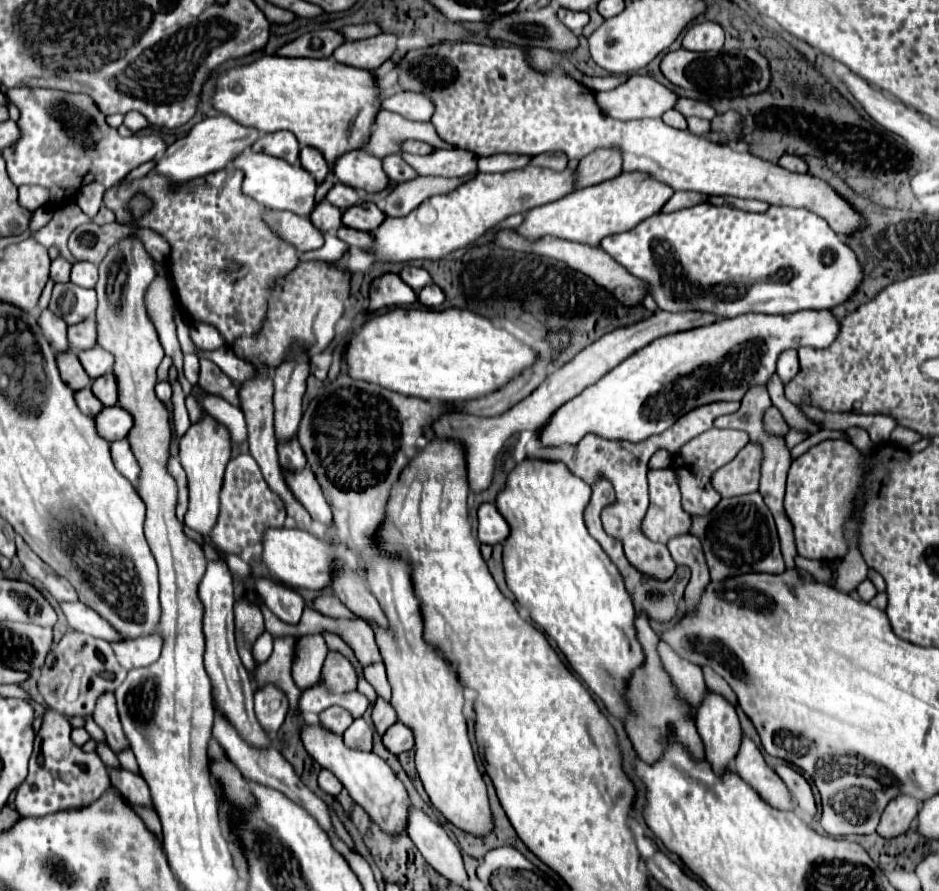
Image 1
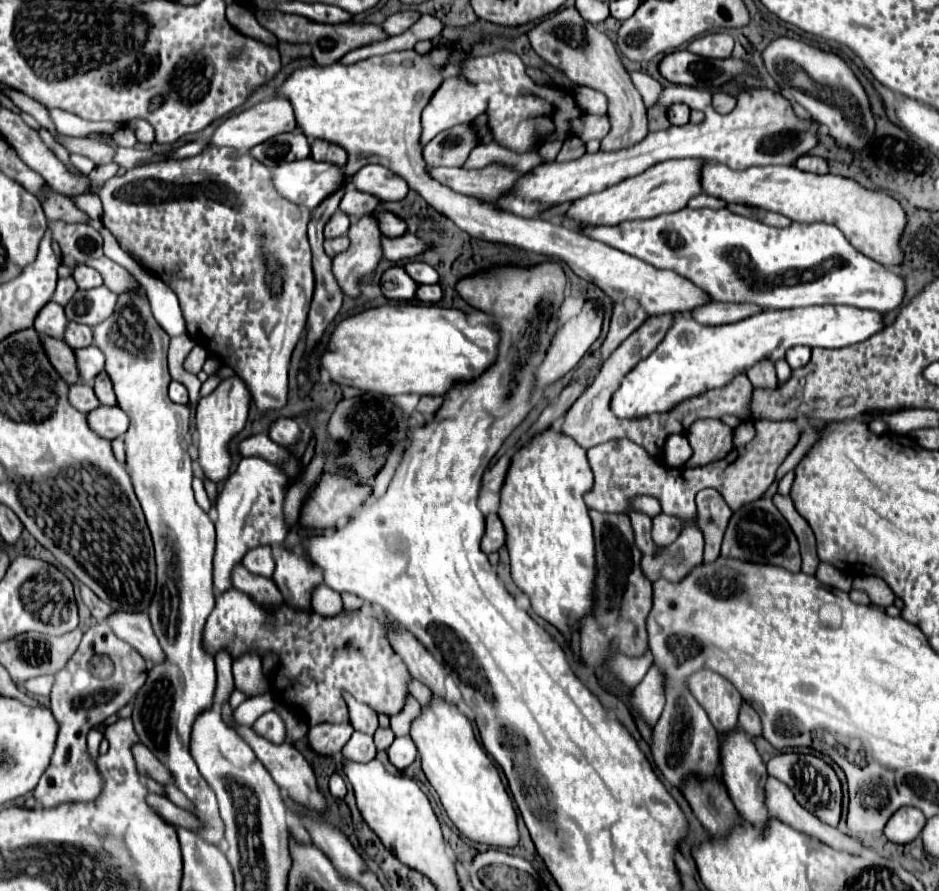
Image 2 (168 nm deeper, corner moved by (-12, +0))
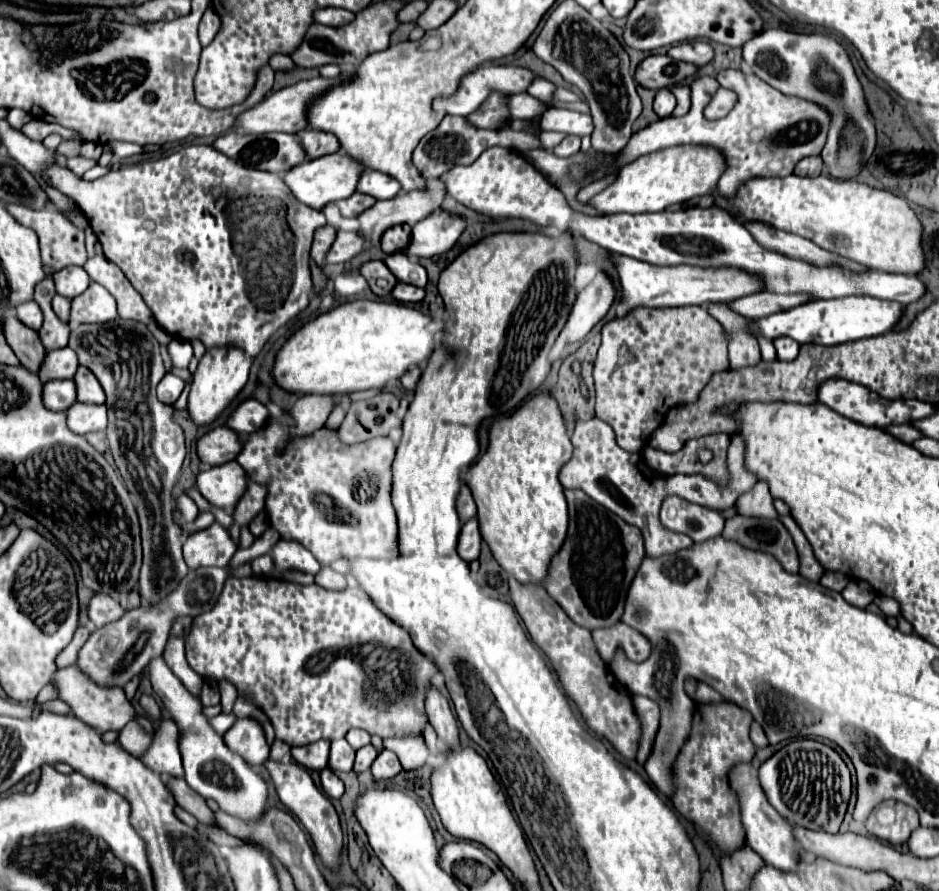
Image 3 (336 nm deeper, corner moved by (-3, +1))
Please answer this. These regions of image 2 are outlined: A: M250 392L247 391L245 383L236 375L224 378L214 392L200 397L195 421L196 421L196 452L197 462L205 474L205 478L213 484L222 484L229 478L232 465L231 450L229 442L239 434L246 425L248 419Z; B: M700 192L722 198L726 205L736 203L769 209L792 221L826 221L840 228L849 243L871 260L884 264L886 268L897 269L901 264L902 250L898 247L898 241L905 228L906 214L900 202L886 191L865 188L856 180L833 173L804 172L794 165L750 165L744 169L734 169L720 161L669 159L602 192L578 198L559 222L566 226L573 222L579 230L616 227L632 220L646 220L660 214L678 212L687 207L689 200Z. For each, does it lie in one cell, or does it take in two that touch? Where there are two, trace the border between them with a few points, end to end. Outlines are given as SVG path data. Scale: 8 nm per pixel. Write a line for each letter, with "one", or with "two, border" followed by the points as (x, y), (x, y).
A: one
B: two, border (703, 162), (698, 170), (698, 182), (703, 191)

